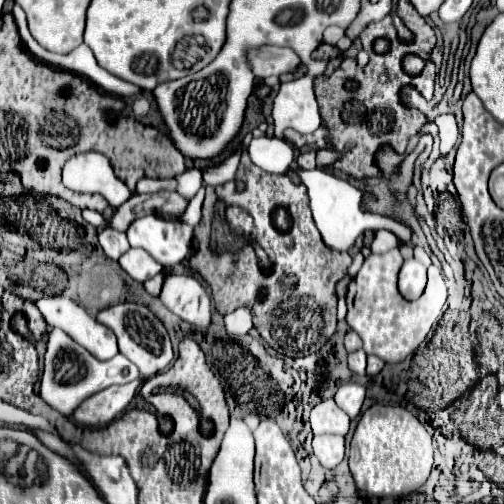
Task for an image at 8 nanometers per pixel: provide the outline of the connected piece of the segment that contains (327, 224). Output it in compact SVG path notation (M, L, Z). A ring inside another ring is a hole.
M296 169L296 175L300 177L302 185L308 189L308 199L310 199L310 211L314 217L314 223L322 235L322 241L326 247L338 251L338 253L350 253L356 245L356 239L366 233L366 231L378 231L378 229L390 229L392 231L392 221L382 217L382 215L366 215L360 209L360 199L362 193L358 187L348 183L346 179L340 179L332 173L326 171L306 171L306 169Z

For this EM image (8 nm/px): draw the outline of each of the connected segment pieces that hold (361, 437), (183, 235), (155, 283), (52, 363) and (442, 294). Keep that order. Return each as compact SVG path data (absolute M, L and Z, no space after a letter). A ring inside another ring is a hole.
M374 403L358 421L350 441L350 471L356 487L376 497L402 497L426 483L432 469L432 437L418 417L400 405Z
M146 215L136 219L128 227L126 235L132 247L146 249L156 261L164 265L164 269L184 263L192 253L194 231L190 225L176 219Z
M158 273L156 277L150 277L144 281L144 289L152 295L152 297L158 297L160 289L162 289L162 281L164 281L164 273Z
M52 329L48 335L48 349L46 349L46 359L44 359L44 371L40 377L40 397L58 413L64 417L70 417L74 409L88 399L90 395L110 387L110 385L124 385L130 381L136 381L140 377L138 367L118 353L110 361L98 361L94 355L90 355L84 347L80 347L76 341L72 341L62 329Z
M394 247L384 255L370 255L348 287L350 313L346 315L346 321L350 329L354 329L362 337L362 343L364 343L362 349L368 355L376 355L384 359L386 363L400 363L410 353L414 353L418 345L426 339L426 335L442 319L444 303L446 303L446 285L440 269L438 273L436 271L430 273L426 291L418 301L406 301L404 297L400 297L396 287L400 263L402 263L402 255L398 247Z

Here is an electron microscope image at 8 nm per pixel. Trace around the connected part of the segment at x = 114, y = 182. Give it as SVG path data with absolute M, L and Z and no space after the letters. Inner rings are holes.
M102 153L74 155L64 165L62 177L68 189L80 193L100 193L114 209L134 195L134 191L130 191L126 183L114 175L110 161Z

